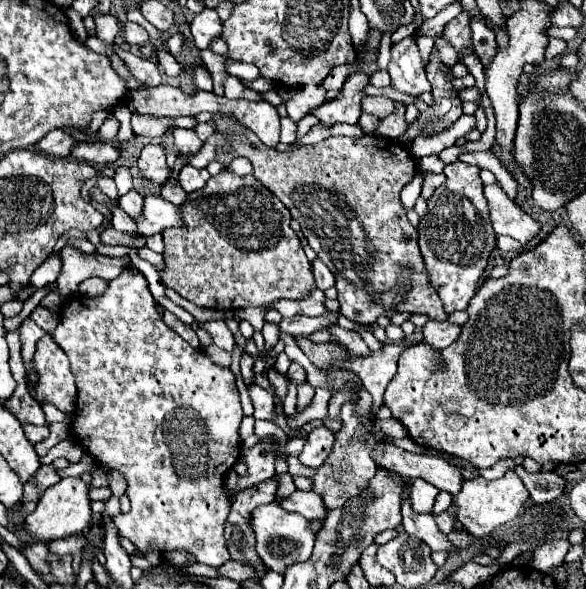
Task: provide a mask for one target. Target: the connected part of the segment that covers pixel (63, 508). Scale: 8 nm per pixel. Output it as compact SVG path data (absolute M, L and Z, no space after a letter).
M79 477L61 479L57 485L49 487L45 491L37 509L25 519L25 529L31 533L31 537L45 541L45 543L81 533L91 521L91 499L87 495L87 489L89 489L89 485L85 485Z

